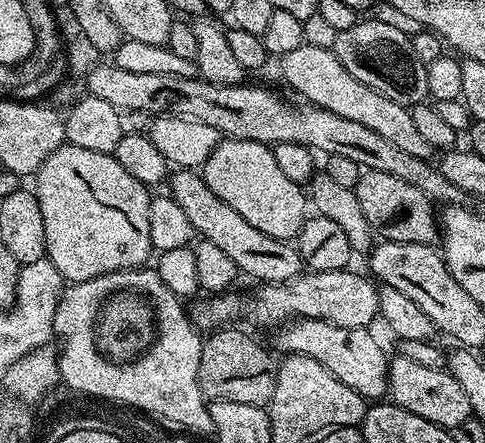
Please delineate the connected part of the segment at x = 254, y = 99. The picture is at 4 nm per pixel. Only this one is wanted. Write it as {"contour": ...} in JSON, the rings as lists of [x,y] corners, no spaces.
{"contour":[[[98,63],[83,79],[83,85],[89,88],[86,89],[88,96],[107,99],[107,103],[111,103],[111,107],[120,109],[126,114],[149,113],[148,115],[190,117],[196,121],[207,123],[207,127],[215,127],[215,131],[219,131],[222,138],[225,139],[234,137],[244,141],[263,143],[270,147],[279,143],[299,143],[309,146],[310,149],[321,155],[330,153],[347,155],[347,159],[355,159],[355,163],[359,163],[362,170],[387,171],[387,175],[395,175],[395,179],[403,179],[403,183],[411,183],[411,187],[419,187],[419,191],[423,191],[423,195],[427,195],[429,200],[434,203],[440,203],[442,206],[456,205],[462,200],[461,189],[455,187],[455,183],[451,183],[451,179],[442,175],[440,168],[432,160],[424,161],[415,155],[410,155],[408,151],[394,147],[393,144],[387,143],[387,139],[383,139],[383,135],[371,131],[371,127],[363,127],[363,123],[355,123],[352,119],[343,119],[343,115],[335,115],[318,105],[308,103],[292,105],[291,102],[284,101],[279,94],[272,93],[269,89],[249,84],[220,85],[204,80],[200,76],[180,77],[170,73],[167,75],[159,75],[158,73],[135,75],[135,71],[123,71],[123,67],[112,63],[106,63],[106,65]]]}

